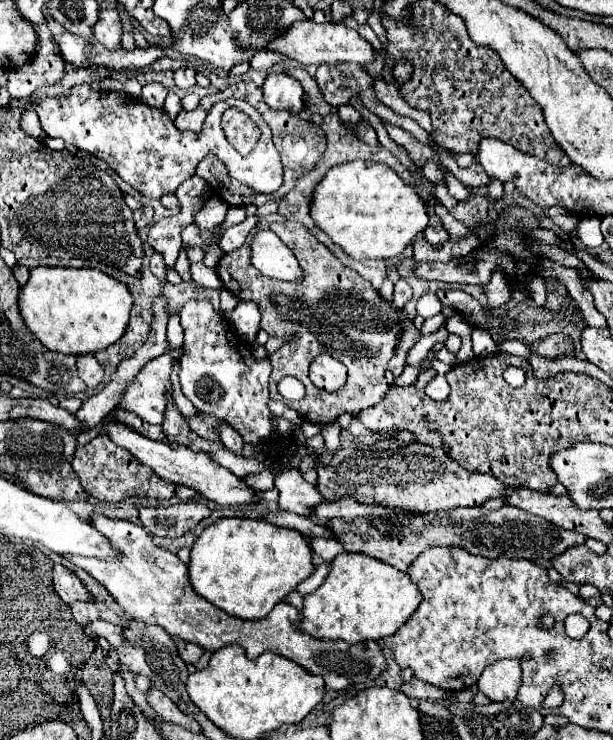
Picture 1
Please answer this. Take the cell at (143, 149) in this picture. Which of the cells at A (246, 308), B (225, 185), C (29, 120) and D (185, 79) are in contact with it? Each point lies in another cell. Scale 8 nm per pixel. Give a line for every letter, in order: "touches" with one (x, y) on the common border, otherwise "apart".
A: apart
B: touches (228, 173)
C: touches (39, 121)
D: apart

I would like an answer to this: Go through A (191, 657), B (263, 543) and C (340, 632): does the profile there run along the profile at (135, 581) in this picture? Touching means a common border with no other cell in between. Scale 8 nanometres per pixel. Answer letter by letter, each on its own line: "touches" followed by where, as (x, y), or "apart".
A: touches (191, 642)
B: touches (223, 608)
C: touches (332, 639)

